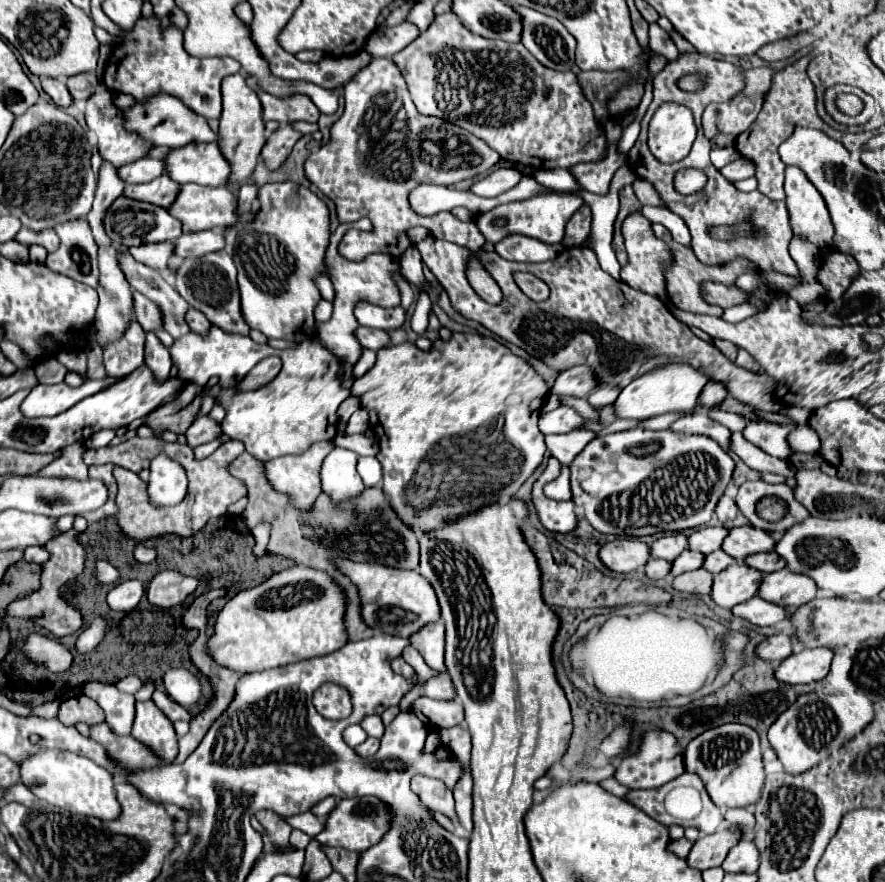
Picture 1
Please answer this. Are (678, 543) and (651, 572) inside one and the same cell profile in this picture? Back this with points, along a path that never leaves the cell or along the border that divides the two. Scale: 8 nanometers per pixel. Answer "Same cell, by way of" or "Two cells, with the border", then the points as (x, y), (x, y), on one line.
Two cells, with the border (651, 557), (654, 557), (655, 559), (661, 558), (670, 561), (671, 563)

